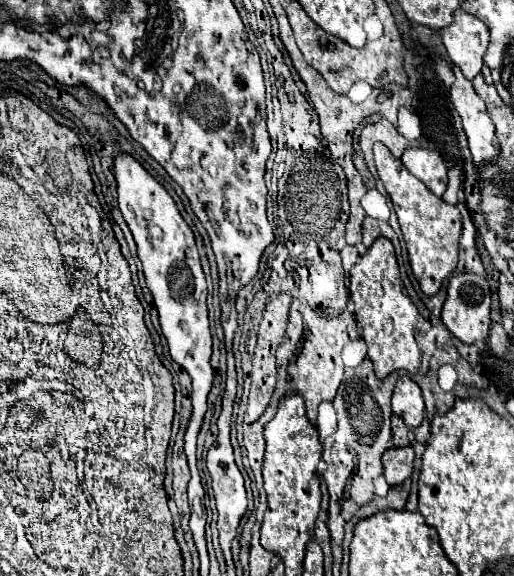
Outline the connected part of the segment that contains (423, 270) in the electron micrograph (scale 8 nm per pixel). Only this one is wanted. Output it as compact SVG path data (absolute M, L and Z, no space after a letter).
M376 145L374 161L376 161L378 175L388 191L394 211L398 215L402 235L406 241L406 249L408 249L408 257L410 257L412 273L418 279L420 289L426 295L436 295L442 287L442 281L456 269L458 239L462 233L462 215L454 205L450 205L450 203L442 201L440 197L436 197L434 193L430 193L428 187L420 179L412 177L412 173L408 173L404 169L404 163L400 159L392 157L390 149L384 149L384 145Z

